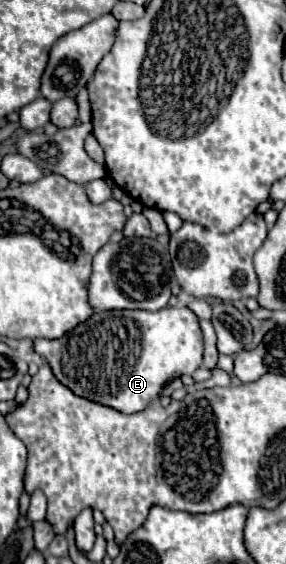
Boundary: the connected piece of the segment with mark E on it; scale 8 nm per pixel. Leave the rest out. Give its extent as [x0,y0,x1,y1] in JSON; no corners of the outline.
[33,306,203,414]

